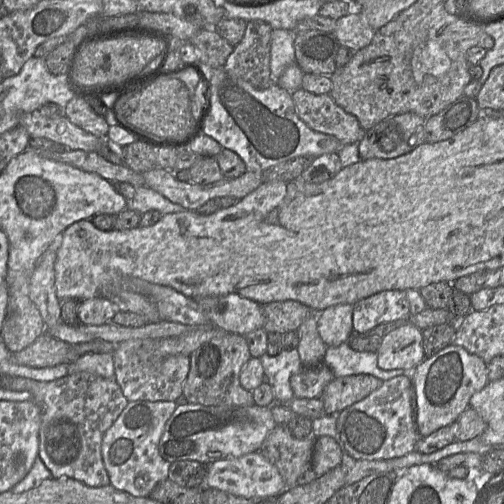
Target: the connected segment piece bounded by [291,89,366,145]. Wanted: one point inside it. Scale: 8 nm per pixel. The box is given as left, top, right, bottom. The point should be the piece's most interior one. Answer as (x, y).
(320, 113)

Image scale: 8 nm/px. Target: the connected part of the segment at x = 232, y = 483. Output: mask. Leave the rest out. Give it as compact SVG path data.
M259 451L217 460L206 466L203 489L215 488L245 498L278 497L285 490L285 482L280 472Z

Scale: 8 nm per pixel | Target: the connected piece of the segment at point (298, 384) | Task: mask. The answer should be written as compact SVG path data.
M324 363L314 367L302 367L290 378L294 397L321 398L326 386L336 377L332 370Z

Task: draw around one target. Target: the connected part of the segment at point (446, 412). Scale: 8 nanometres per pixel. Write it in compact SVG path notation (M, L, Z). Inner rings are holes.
M450 344L415 367L415 419L421 437L449 426L469 407L471 397L489 382L486 362L465 348Z

